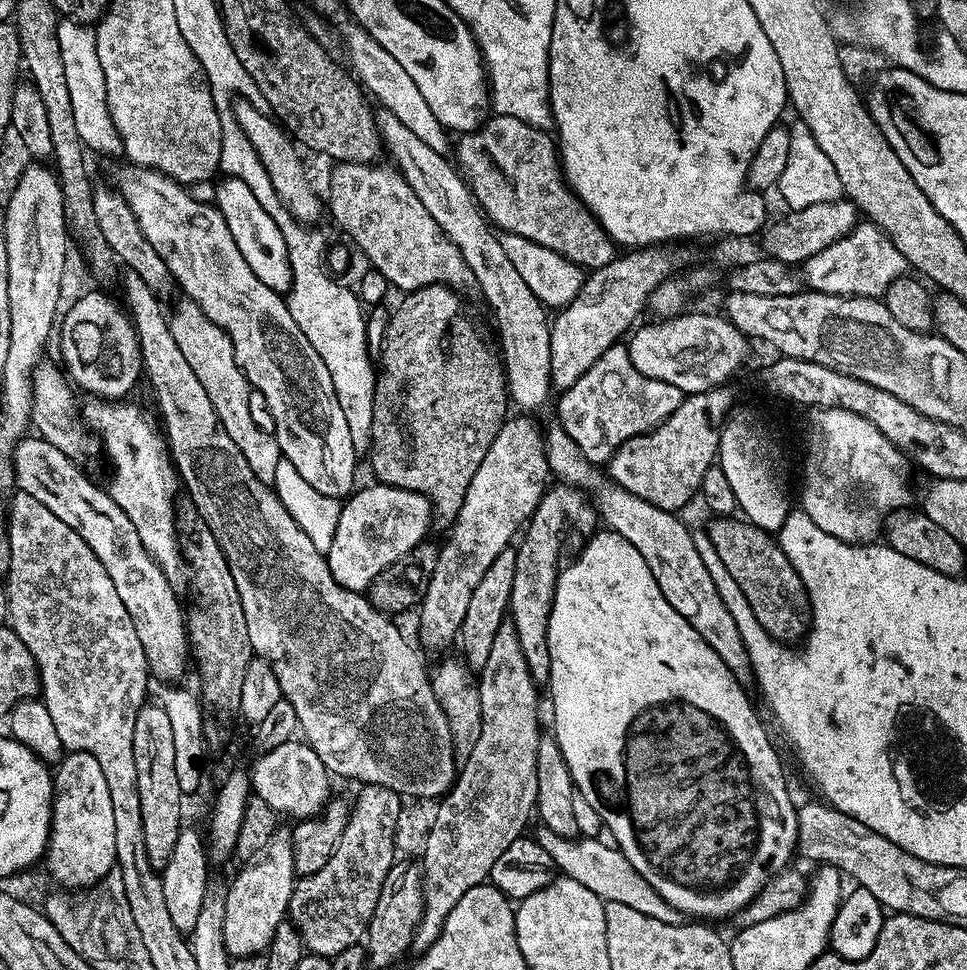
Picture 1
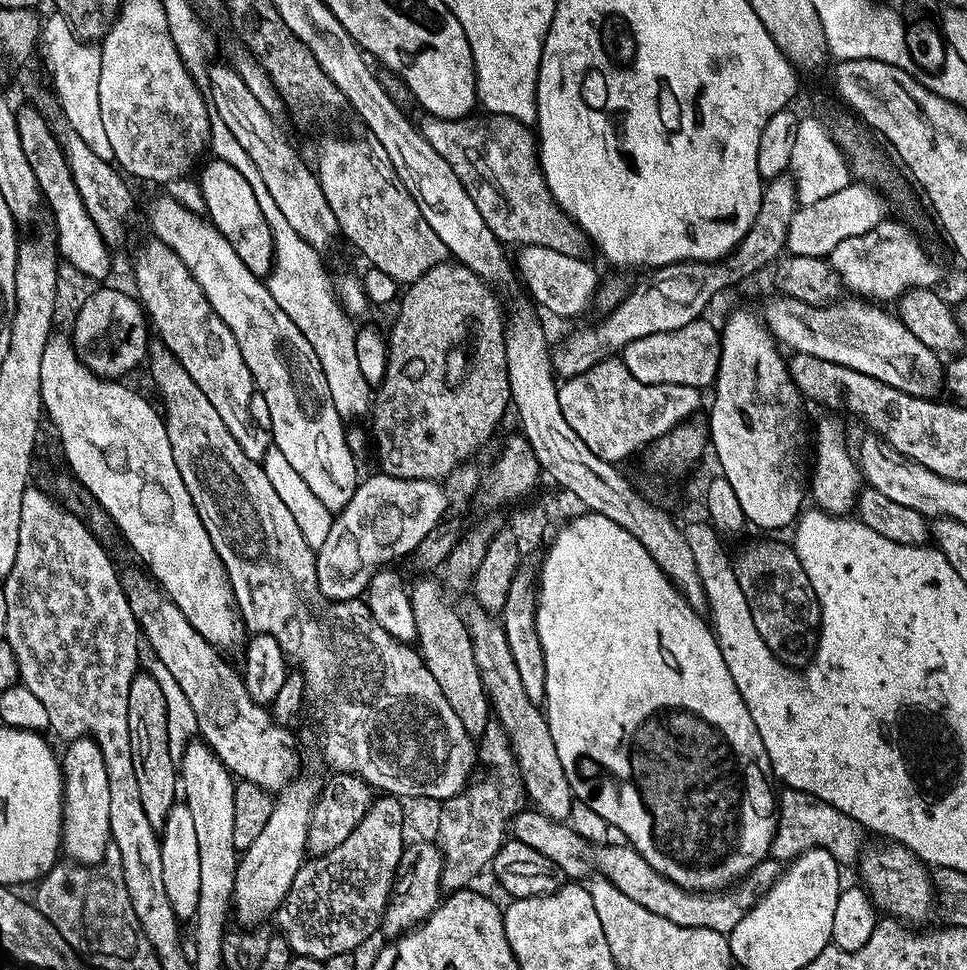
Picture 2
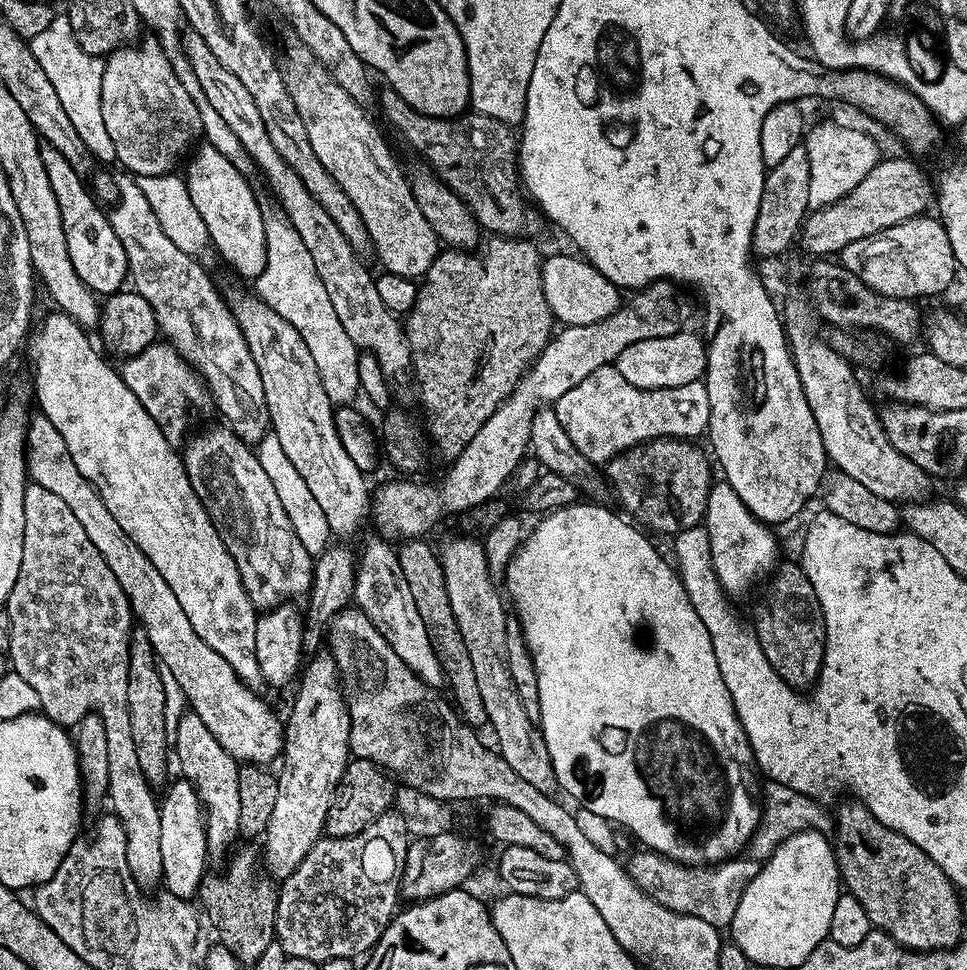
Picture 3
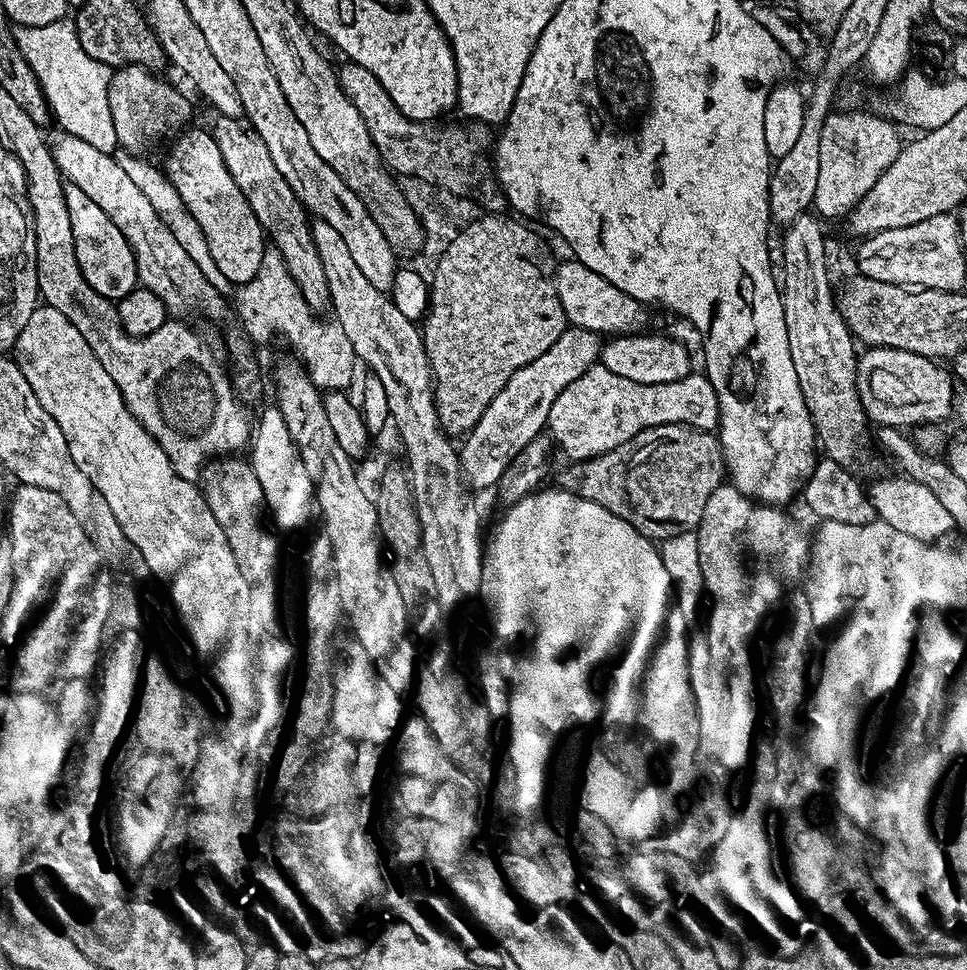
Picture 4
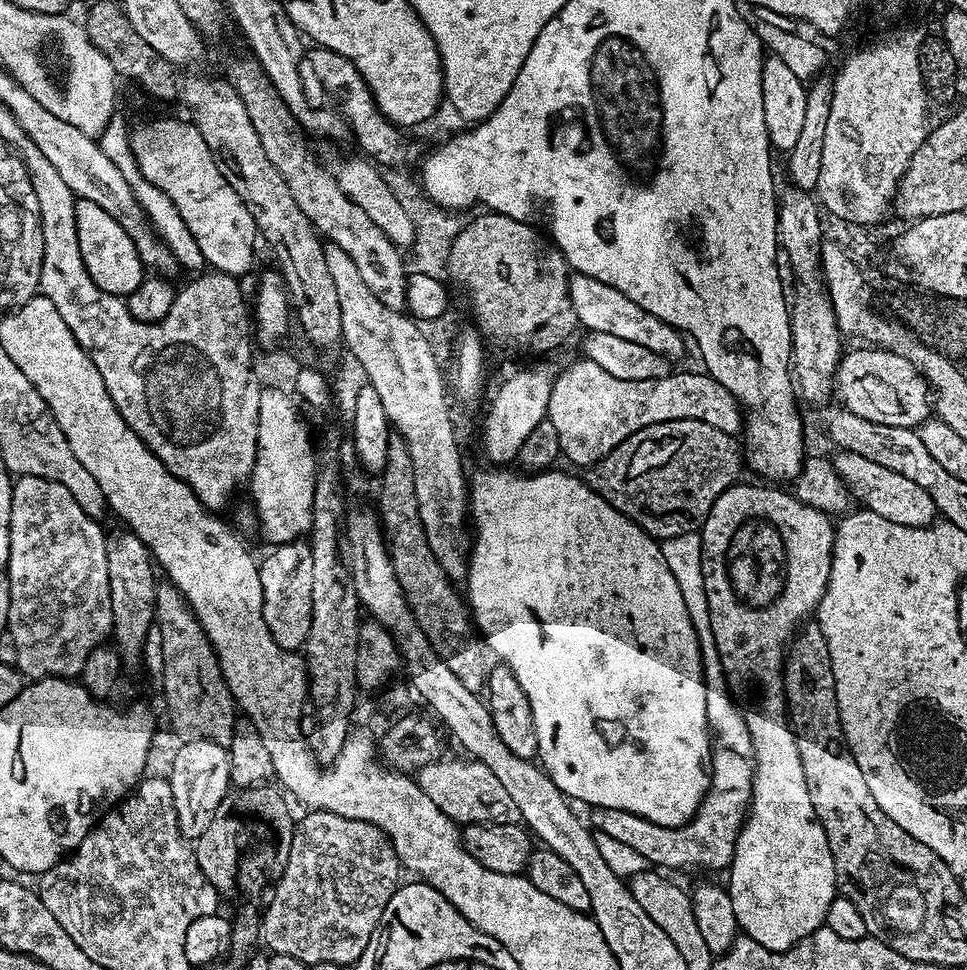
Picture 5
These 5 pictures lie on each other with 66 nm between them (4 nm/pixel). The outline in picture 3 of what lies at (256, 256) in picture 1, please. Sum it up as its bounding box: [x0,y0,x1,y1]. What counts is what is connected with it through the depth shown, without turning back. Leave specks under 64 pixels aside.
[186,143,267,282]

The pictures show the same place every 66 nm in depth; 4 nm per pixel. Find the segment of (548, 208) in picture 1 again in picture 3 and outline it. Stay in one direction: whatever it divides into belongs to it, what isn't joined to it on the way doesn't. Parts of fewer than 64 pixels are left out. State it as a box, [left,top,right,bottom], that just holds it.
[379,86,540,238]

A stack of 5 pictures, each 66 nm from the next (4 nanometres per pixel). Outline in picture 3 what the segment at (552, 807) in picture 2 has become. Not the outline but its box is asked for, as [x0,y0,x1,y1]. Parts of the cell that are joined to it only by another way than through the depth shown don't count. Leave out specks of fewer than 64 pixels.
[438,536,557,793]

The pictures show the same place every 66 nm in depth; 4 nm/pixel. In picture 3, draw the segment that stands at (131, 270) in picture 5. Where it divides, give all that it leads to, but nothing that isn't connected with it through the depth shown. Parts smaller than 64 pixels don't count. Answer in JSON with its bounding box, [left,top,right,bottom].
[41,143,129,298]

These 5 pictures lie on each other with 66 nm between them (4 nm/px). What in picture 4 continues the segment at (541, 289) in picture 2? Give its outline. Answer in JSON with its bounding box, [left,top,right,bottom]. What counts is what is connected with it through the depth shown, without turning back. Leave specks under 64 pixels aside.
[556,258,647,334]

